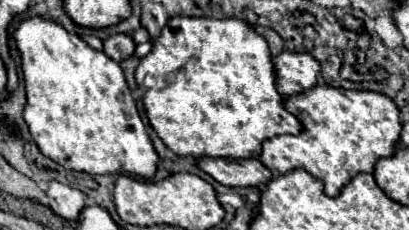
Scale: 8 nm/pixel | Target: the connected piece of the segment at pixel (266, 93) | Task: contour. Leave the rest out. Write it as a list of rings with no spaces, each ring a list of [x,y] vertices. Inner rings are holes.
[[[176,17],[176,21],[170,21],[164,27],[164,33],[154,41],[154,49],[142,59],[142,63],[136,69],[136,81],[138,85],[143,85],[146,79],[156,81],[156,85],[152,89],[146,91],[144,95],[144,107],[146,107],[146,115],[150,119],[150,125],[156,129],[158,137],[166,143],[168,149],[172,149],[176,155],[180,157],[194,157],[194,159],[202,159],[202,157],[230,157],[230,159],[250,159],[252,155],[260,155],[262,151],[262,143],[266,139],[290,133],[290,135],[300,135],[304,131],[302,123],[284,109],[284,101],[282,95],[276,91],[276,69],[272,63],[272,55],[268,49],[268,43],[262,35],[258,35],[248,23],[244,23],[242,19],[206,19],[206,17]]]

